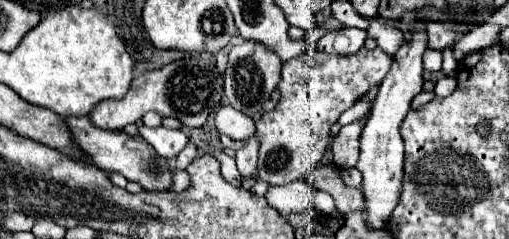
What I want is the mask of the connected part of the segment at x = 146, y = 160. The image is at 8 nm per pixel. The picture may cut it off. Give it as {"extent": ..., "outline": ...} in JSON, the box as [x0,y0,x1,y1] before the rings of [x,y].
{"extent":[65,116,171,190],"outline":[[[79,116],[79,118],[65,118],[67,128],[73,136],[73,142],[83,150],[89,152],[89,156],[93,158],[93,162],[103,168],[103,170],[111,170],[111,172],[121,172],[127,180],[139,182],[145,190],[169,190],[171,188],[171,162],[165,158],[159,158],[155,154],[155,150],[137,134],[137,136],[127,136],[125,132],[107,132],[101,128],[95,128],[87,116]]]}

